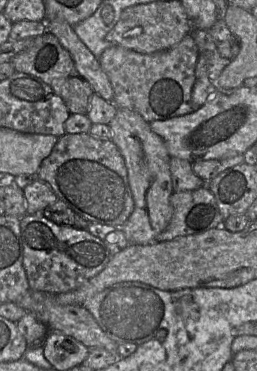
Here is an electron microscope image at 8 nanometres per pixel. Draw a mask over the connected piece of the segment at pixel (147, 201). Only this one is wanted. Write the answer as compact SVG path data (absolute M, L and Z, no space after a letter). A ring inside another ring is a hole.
M118 108L117 114L108 124L112 131L112 141L121 152L127 167L129 186L134 200L134 210L121 227L129 244L145 245L156 241L156 237L163 232L170 223L173 209L170 196L173 193L173 184L170 173L170 155L163 139L153 132L149 123L143 117L129 109Z

